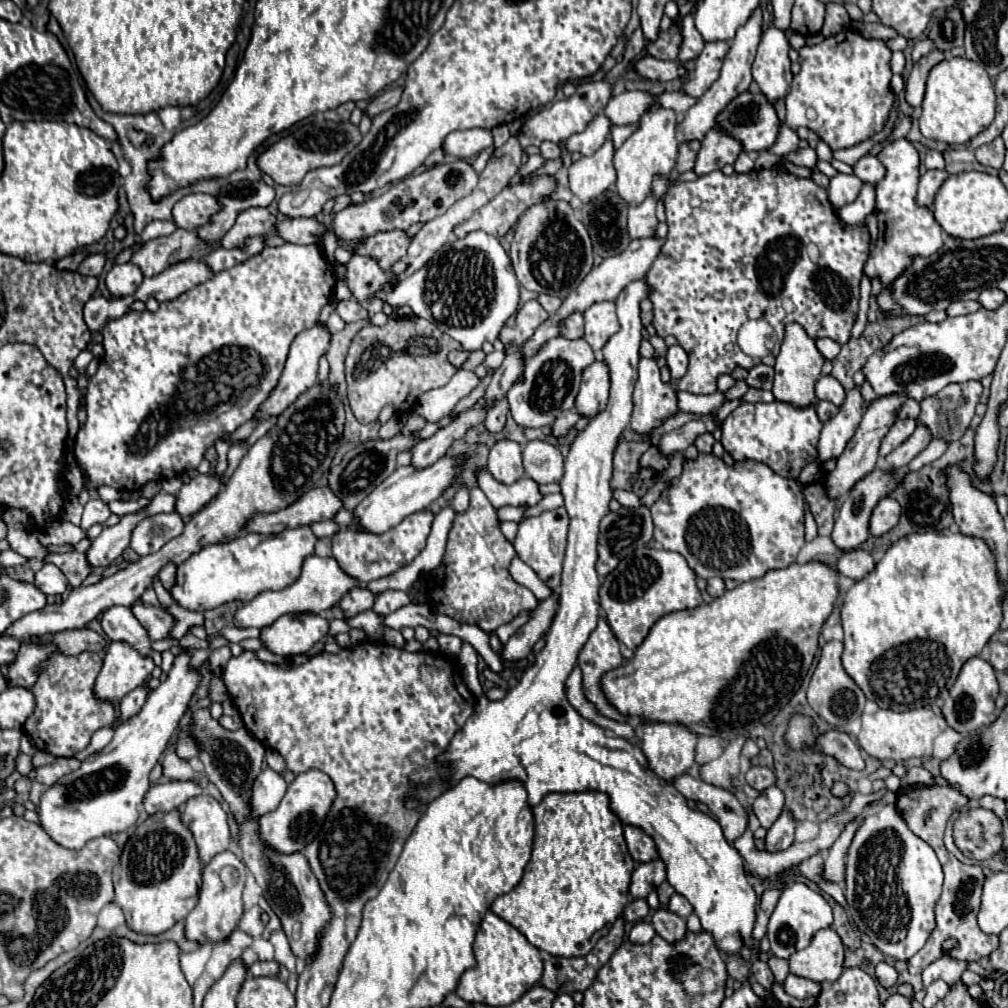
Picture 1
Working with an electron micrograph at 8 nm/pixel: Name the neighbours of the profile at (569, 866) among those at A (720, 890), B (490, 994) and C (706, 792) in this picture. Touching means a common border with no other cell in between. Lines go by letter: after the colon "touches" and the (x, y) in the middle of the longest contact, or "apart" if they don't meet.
A: touches (583, 791)
B: touches (517, 930)
C: apart

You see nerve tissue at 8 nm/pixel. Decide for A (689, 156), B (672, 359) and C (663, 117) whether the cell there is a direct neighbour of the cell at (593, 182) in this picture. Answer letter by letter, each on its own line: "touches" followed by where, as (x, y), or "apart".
A: apart
B: apart
C: touches (614, 167)

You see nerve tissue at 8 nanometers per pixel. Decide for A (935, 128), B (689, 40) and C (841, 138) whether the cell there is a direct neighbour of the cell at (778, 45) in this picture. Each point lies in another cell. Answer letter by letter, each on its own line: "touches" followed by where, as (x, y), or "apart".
A: apart
B: apart
C: touches (790, 87)

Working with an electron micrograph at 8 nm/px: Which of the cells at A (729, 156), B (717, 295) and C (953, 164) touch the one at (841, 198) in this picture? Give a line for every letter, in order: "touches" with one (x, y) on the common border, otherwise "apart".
A: apart
B: touches (830, 202)
C: apart

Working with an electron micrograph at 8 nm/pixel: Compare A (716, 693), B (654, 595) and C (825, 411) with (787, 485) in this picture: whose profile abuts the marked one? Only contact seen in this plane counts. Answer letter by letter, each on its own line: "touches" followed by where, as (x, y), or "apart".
A: touches (767, 572)
B: touches (681, 556)
C: apart

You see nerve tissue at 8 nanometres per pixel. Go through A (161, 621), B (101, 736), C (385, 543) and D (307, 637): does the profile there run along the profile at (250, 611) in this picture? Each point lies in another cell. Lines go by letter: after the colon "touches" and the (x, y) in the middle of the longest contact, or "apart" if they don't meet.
A: apart
B: apart
C: touches (345, 571)
D: touches (288, 614)

